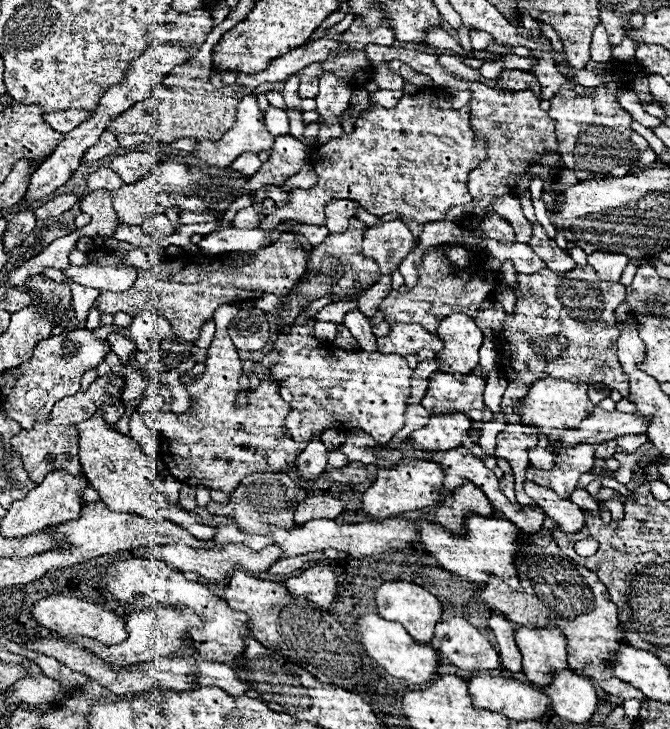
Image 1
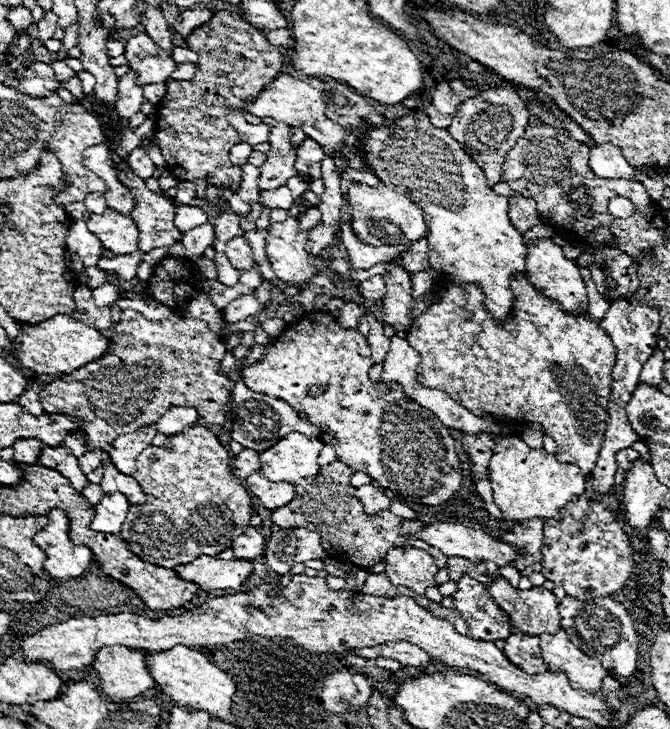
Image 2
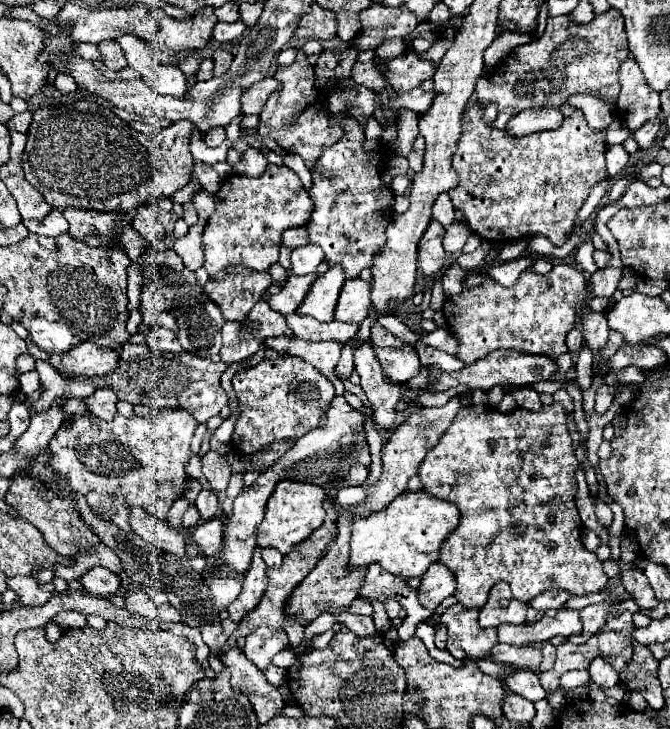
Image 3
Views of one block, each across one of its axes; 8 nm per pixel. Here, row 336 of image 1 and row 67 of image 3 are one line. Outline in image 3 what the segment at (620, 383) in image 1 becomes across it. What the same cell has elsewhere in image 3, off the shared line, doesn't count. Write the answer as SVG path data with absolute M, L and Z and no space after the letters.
M616 8L598 14L592 22L582 24L582 28L572 24L566 16L554 16L548 18L540 40L516 46L488 78L480 78L474 96L480 106L496 102L500 112L504 108L516 108L518 112L538 106L560 108L572 94L592 94L606 102L616 102L620 94L618 66L626 56L624 16Z

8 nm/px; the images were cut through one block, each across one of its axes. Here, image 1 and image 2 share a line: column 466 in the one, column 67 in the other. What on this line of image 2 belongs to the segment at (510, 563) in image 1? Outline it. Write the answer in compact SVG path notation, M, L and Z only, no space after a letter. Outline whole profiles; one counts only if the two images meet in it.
M52 510L46 514L48 526L34 534L34 544L46 552L44 570L52 578L78 578L84 576L92 564L92 550L86 546L72 544L68 536L70 520L66 512Z

